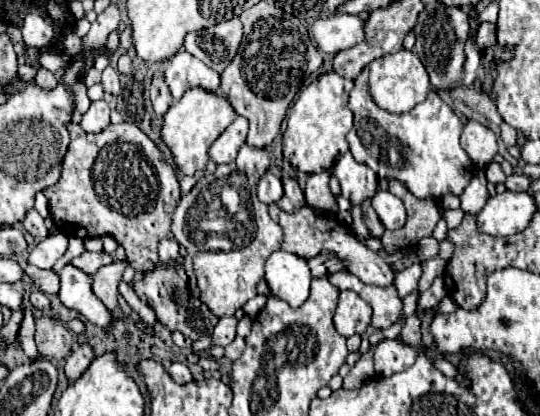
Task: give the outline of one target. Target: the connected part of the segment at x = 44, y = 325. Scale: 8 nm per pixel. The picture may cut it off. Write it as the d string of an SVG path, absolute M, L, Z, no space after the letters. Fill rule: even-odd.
M53 314L35 316L35 344L41 356L53 358L67 358L73 348L73 336L67 326Z

